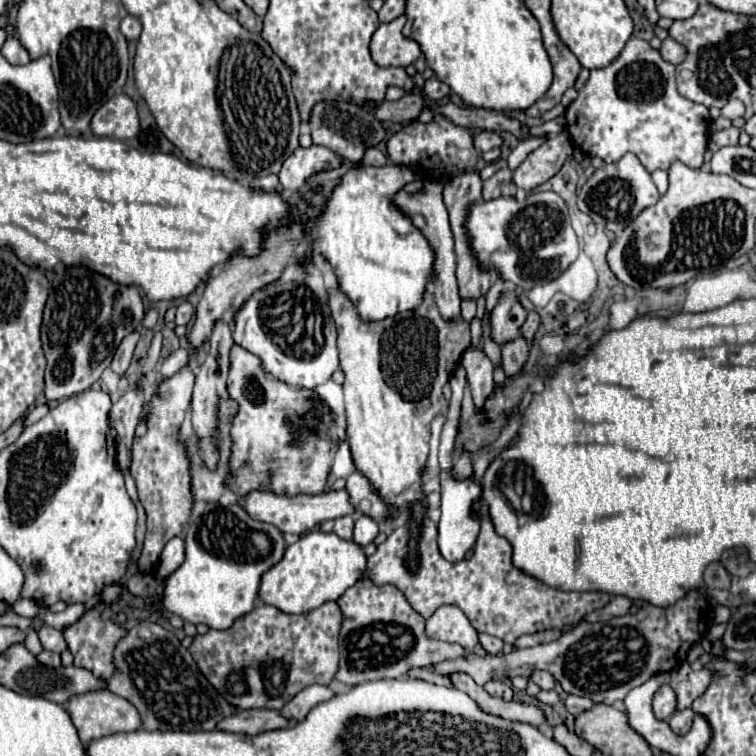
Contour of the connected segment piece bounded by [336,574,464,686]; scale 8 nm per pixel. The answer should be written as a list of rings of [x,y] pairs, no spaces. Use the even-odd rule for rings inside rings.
[[[366,574],[360,580],[336,600],[342,610],[342,624],[338,634],[340,664],[336,680],[354,686],[368,680],[402,678],[410,668],[424,668],[448,658],[464,656],[464,648],[460,644],[446,644],[426,636],[424,618],[412,610],[396,586],[376,586]]]

